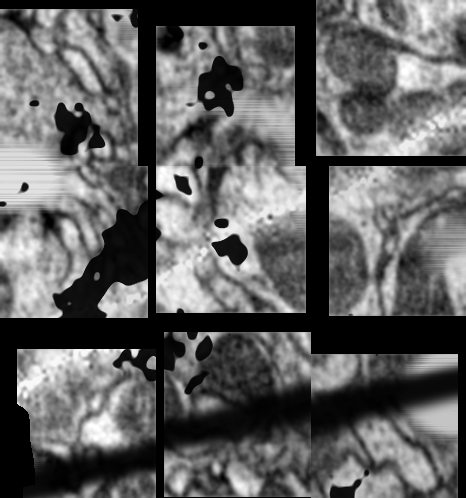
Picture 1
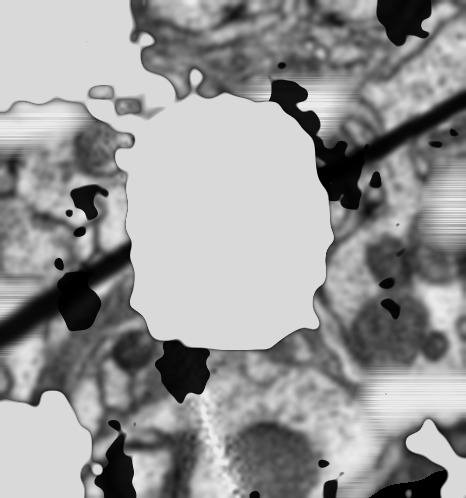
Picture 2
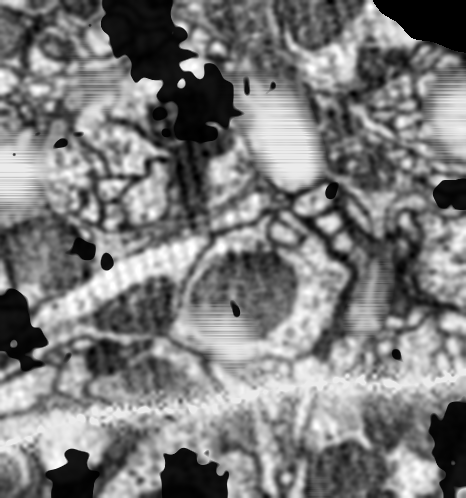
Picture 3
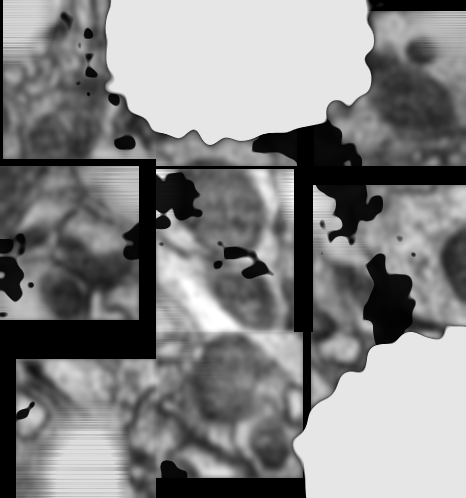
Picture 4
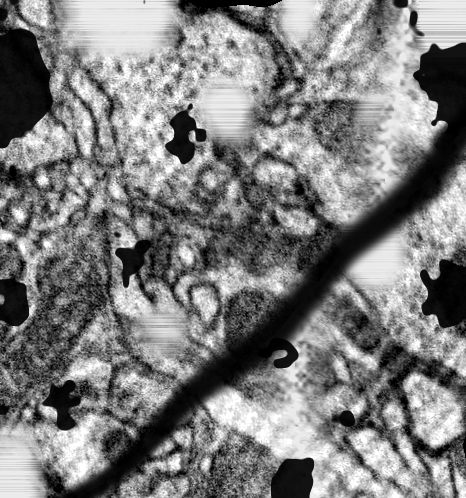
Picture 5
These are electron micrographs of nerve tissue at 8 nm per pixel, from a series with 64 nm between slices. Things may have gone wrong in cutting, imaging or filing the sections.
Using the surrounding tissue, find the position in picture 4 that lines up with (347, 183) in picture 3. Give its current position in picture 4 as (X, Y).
(107, 115)

